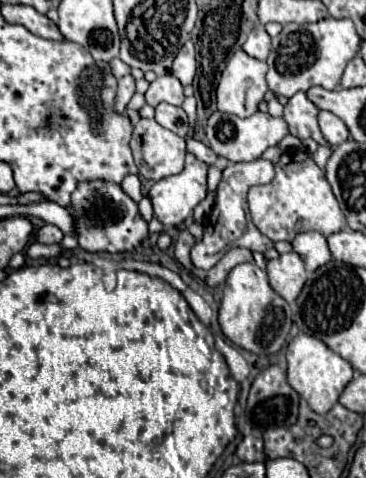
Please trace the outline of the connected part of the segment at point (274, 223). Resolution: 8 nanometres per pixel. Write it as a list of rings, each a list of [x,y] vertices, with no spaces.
[[[304,148],[284,152],[276,162],[274,180],[262,186],[252,186],[248,190],[248,204],[254,226],[274,242],[292,242],[296,234],[306,230],[316,230],[324,236],[330,236],[346,226],[346,218],[330,190],[324,170],[316,166],[310,152]]]

